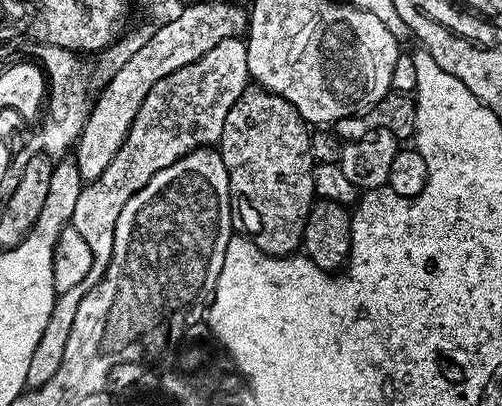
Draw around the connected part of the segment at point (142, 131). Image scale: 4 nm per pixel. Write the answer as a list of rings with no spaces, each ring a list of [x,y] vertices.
[[[239,37],[214,44],[206,56],[194,64],[186,64],[186,68],[178,68],[178,72],[170,72],[170,76],[158,80],[158,84],[146,92],[146,100],[142,100],[142,108],[138,108],[138,116],[134,116],[134,124],[130,124],[130,132],[122,148],[118,148],[118,156],[110,160],[106,172],[102,172],[98,180],[87,183],[81,189],[78,204],[74,204],[74,216],[70,224],[90,247],[90,272],[82,284],[57,297],[50,312],[50,320],[46,320],[46,332],[42,332],[42,340],[38,340],[34,356],[30,356],[30,368],[26,371],[29,387],[46,384],[54,377],[54,372],[58,372],[58,364],[62,364],[62,355],[66,353],[66,340],[70,340],[74,316],[78,313],[78,304],[87,296],[91,287],[99,284],[112,259],[114,228],[118,228],[118,216],[122,216],[126,200],[146,188],[154,172],[170,168],[174,160],[194,149],[208,148],[219,143],[222,124],[226,124],[226,112],[234,108],[238,96],[242,96],[249,85],[248,43]]]

